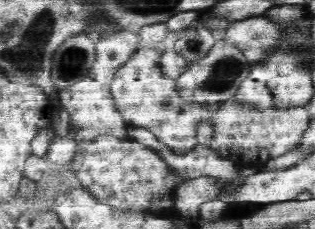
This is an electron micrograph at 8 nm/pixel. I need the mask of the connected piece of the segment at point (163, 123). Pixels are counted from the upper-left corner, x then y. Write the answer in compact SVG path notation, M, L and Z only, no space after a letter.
M138 47L116 70L114 79L109 83L109 92L122 121L148 129L163 147L178 156L186 155L200 145L195 137L198 120L210 120L210 110L217 106L198 107L176 99L173 80L160 77L159 54L154 47Z

